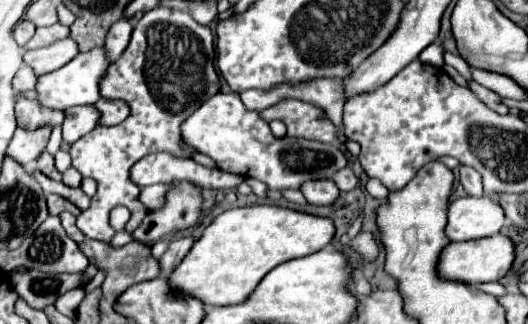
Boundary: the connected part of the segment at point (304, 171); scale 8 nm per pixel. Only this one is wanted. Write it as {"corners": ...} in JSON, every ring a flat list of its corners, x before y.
{"corners":[[219,92,219,94,215,94,213,98,209,98,203,106,199,106,199,108,197,108,197,110,195,110,195,112,193,112,185,122,183,122,181,132,183,132,183,138,185,138,185,140,187,140,187,142,197,150,197,152,201,152,201,154,213,158,213,160,219,164,221,170,227,170,227,172,231,172,231,174,239,174,239,176,245,176,245,178,257,178,257,180,265,182,265,184,269,186,269,190,277,190,277,192,283,192,283,190,301,190,303,182,309,182,309,180,323,180,323,178,333,178,335,172,339,172,341,168,347,166,347,154,345,154,341,148,333,148,333,156,331,156,331,154,321,152,321,150,317,150,317,148,309,148,307,144,311,144,311,142,305,142,305,140,301,140,301,138,291,138,291,136,275,138,275,136,271,134,271,130,269,130,269,124,263,122,263,118,259,116,259,112,255,112,255,110,247,110,237,94,223,94,223,92]]}

